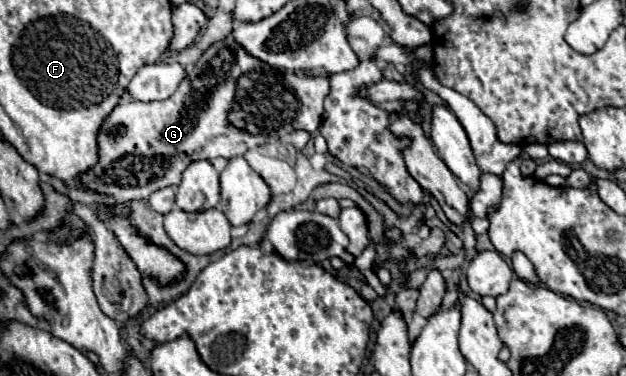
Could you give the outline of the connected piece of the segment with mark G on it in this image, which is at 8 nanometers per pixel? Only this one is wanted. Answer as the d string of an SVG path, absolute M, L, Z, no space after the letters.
M225 37L223 41L213 43L199 59L195 69L189 73L187 79L181 81L173 97L165 101L131 101L125 105L117 105L111 115L103 121L97 133L97 163L79 175L79 185L87 193L107 195L113 199L109 205L113 209L113 217L107 221L109 229L115 233L119 243L125 247L129 257L137 263L139 271L159 285L171 285L185 273L185 263L169 253L165 247L151 243L147 237L139 235L139 231L129 223L131 203L137 199L145 199L157 189L179 185L181 173L185 165L193 159L215 159L225 157L233 159L245 155L245 151L265 145L269 139L289 135L293 129L303 129L307 133L317 131L323 121L323 99L329 95L329 81L325 77L301 77L299 81L287 81L285 75L277 69L269 69L269 65L261 65L255 57L249 57L245 49L241 49L233 37Z

